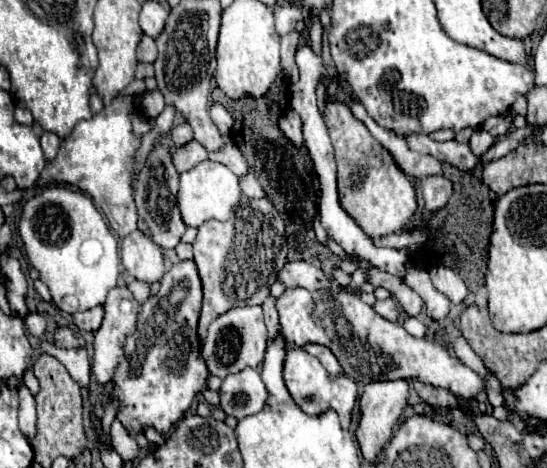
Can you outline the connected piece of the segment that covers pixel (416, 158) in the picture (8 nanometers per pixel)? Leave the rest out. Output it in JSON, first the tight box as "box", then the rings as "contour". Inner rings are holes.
{"box":[348,101,442,179],"contour":[[[352,101],[348,107],[350,107],[352,115],[354,115],[356,119],[360,119],[360,121],[368,127],[368,131],[372,133],[372,137],[374,137],[384,149],[390,151],[390,155],[394,157],[394,161],[398,163],[398,167],[400,167],[408,177],[412,177],[412,179],[424,179],[424,177],[432,177],[432,175],[436,175],[436,173],[442,173],[440,163],[438,163],[434,157],[412,151],[412,149],[408,147],[408,143],[406,143],[402,137],[398,137],[396,133],[392,133],[392,131],[388,131],[388,129],[376,125],[374,119],[368,117],[366,109],[364,109],[360,103]]]}

